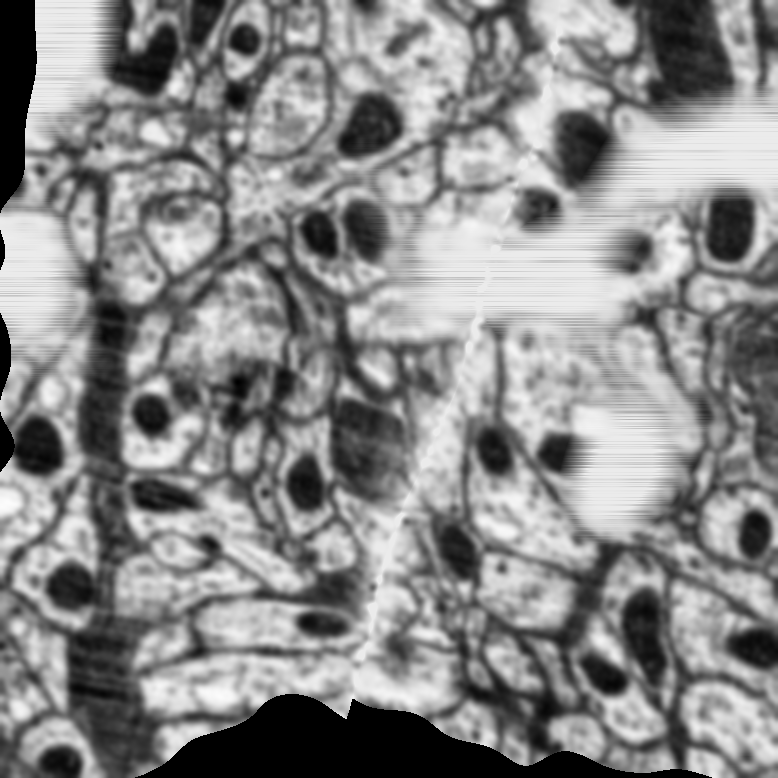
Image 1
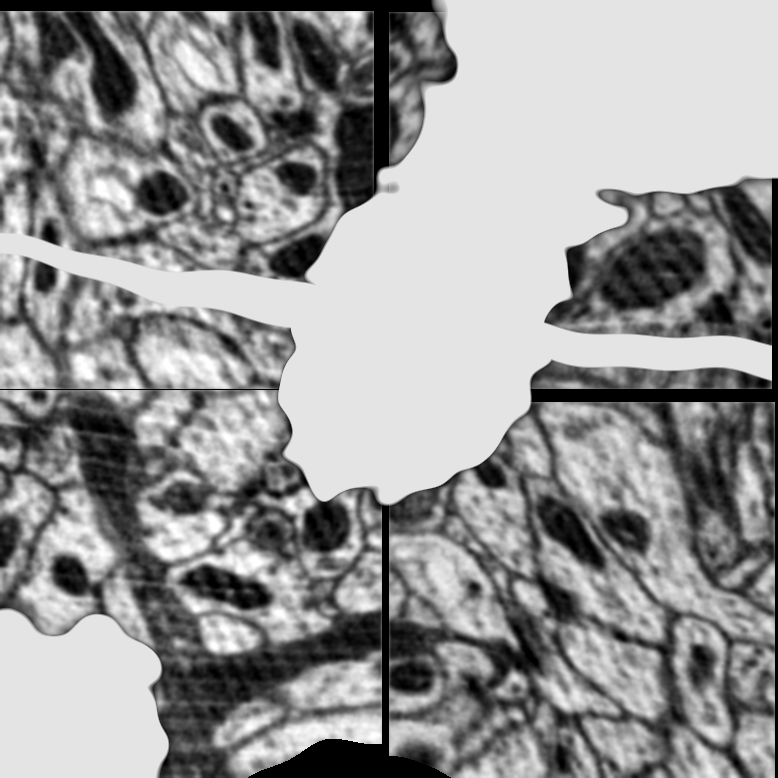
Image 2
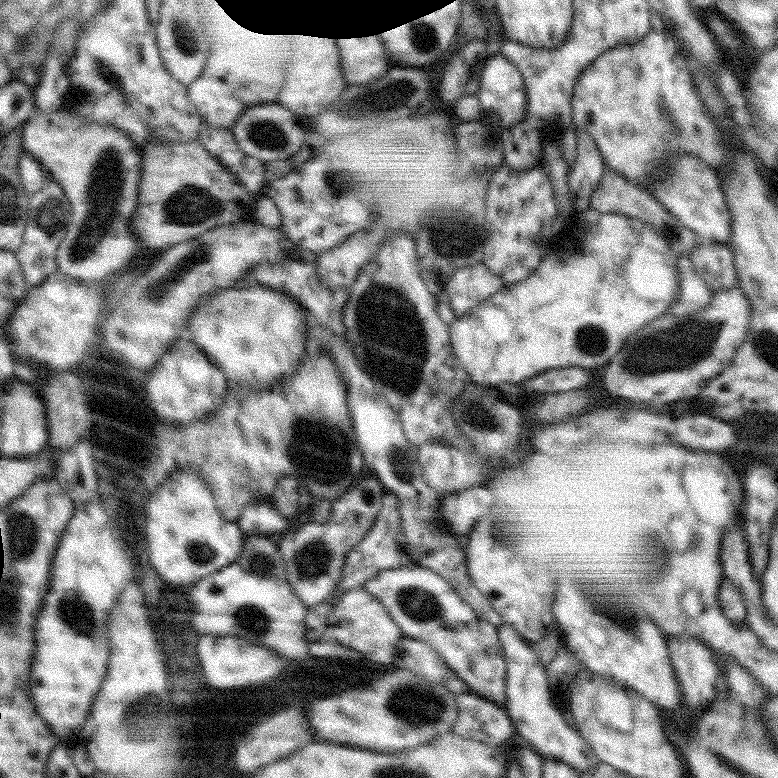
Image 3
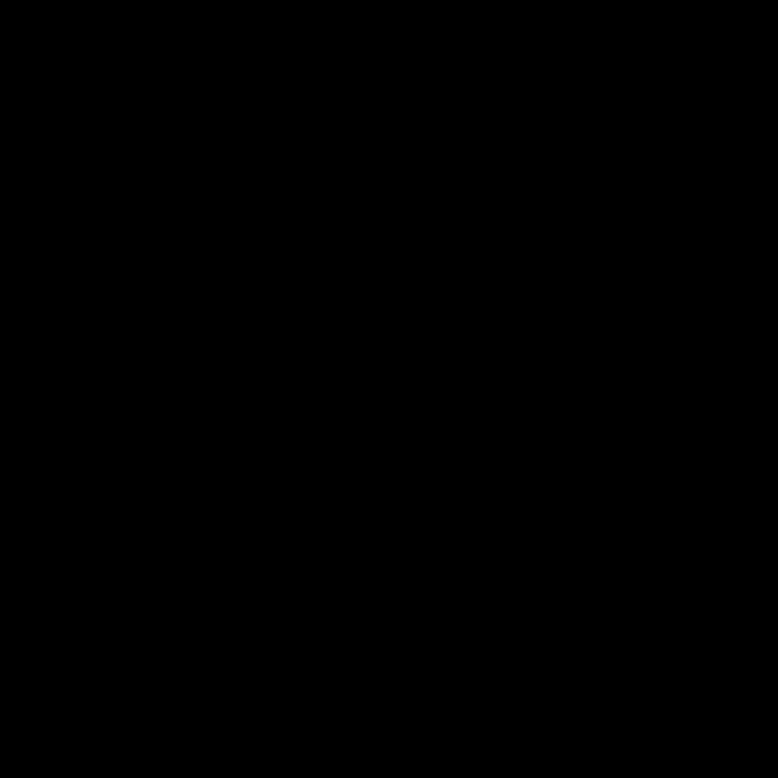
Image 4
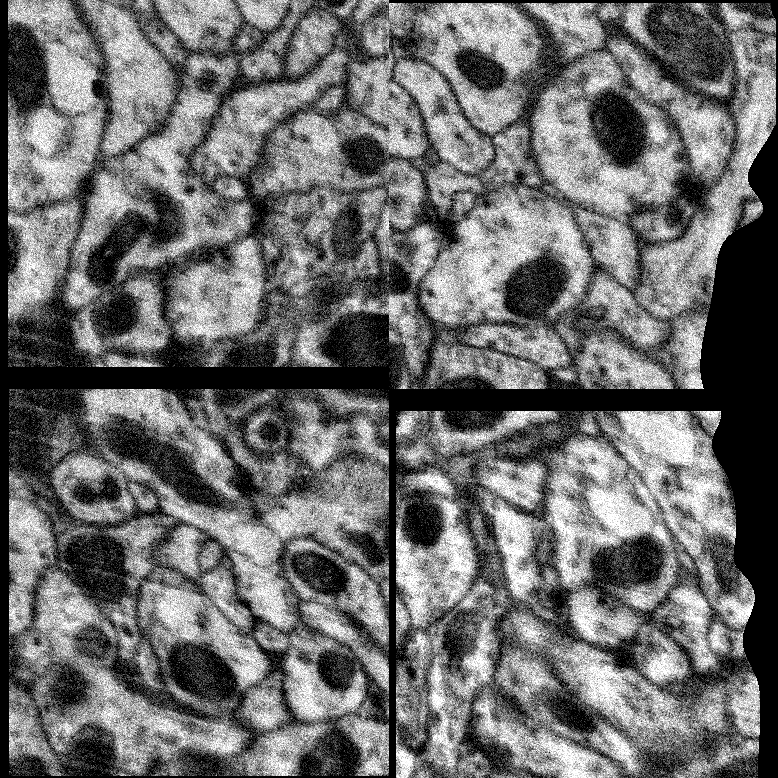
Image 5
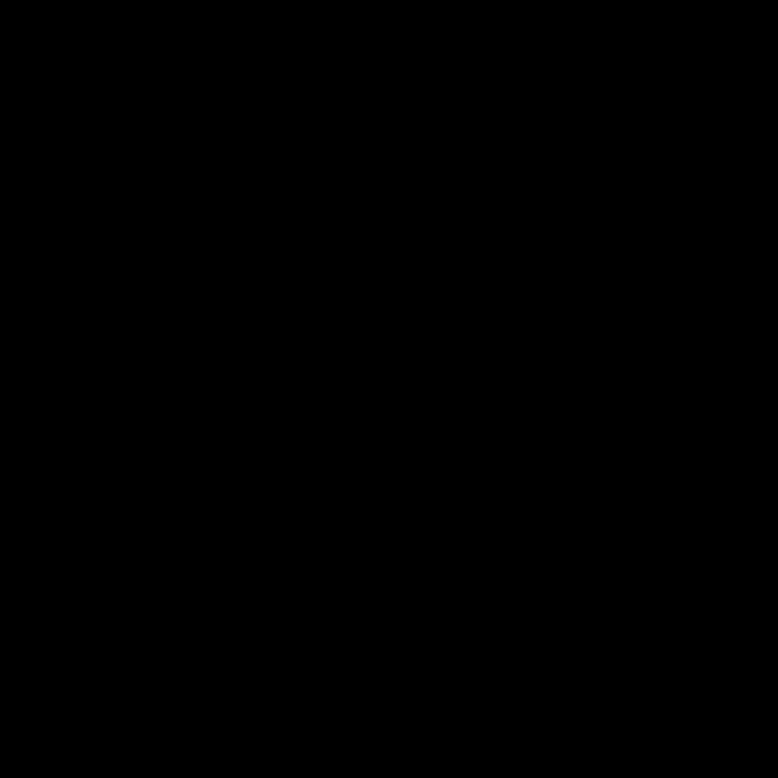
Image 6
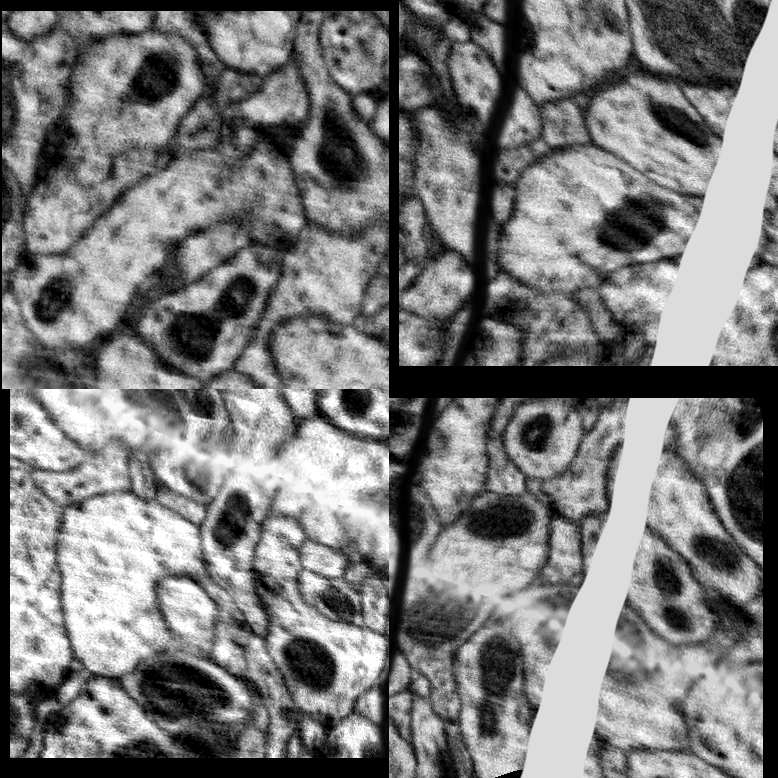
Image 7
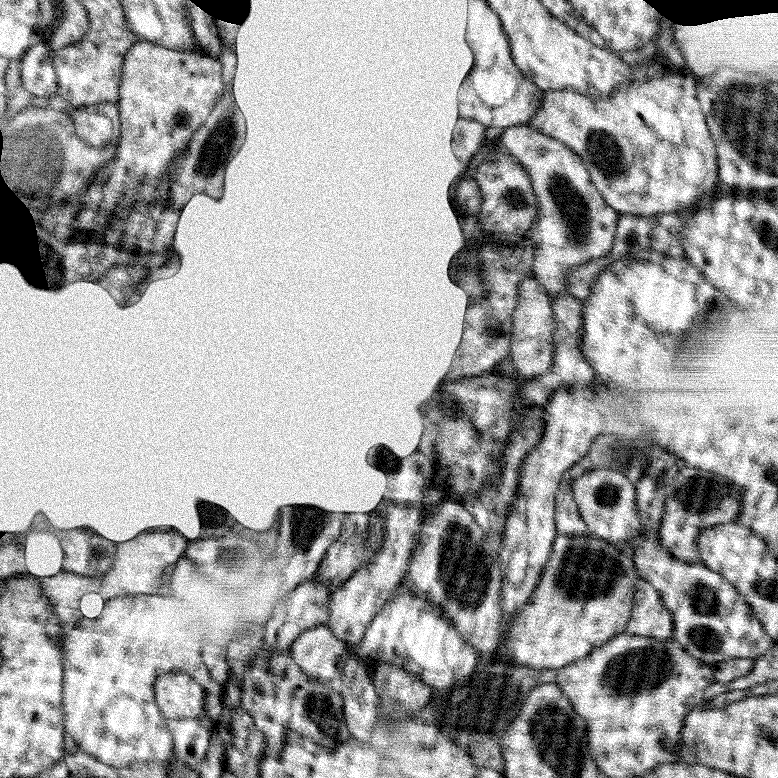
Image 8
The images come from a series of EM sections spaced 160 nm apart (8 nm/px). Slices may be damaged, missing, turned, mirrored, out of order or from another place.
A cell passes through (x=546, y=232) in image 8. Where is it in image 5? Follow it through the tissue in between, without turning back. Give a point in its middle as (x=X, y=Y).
(x=457, y=143)

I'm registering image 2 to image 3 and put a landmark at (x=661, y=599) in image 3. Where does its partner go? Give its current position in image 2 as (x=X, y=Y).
(x=665, y=578)

